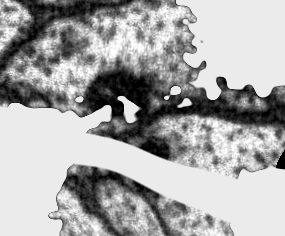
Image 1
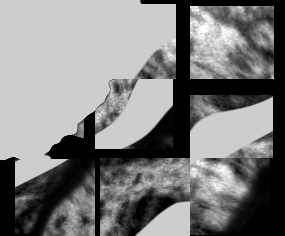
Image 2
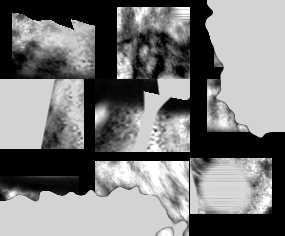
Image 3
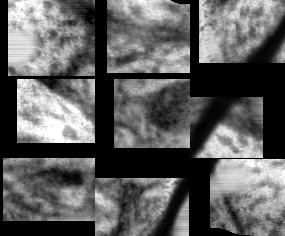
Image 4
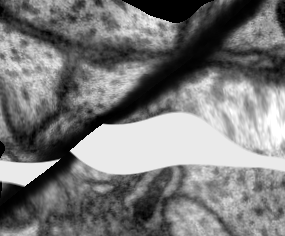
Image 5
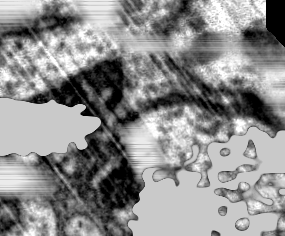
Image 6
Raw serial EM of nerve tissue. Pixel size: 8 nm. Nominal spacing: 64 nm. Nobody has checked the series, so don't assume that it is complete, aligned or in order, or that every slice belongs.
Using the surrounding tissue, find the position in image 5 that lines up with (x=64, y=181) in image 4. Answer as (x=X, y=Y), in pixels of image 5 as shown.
(x=23, y=218)

